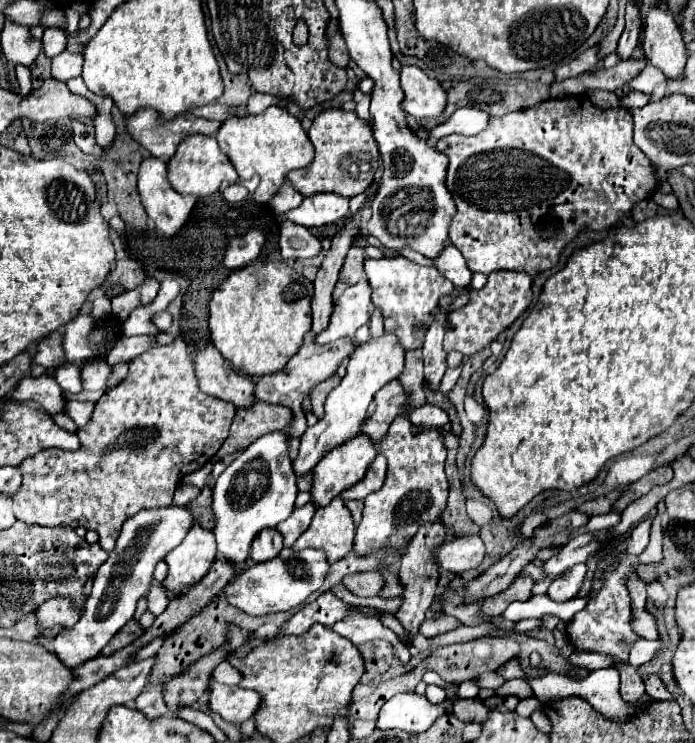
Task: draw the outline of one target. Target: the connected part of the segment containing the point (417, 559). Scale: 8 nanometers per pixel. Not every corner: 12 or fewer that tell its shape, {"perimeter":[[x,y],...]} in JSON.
{"perimeter":[[442,520],[424,522],[400,564],[404,604],[396,618],[416,634],[436,584]]}

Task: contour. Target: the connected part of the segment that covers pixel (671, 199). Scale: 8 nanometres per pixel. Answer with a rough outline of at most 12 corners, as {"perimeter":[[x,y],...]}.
{"perimeter":[[656,192],[652,199],[668,211],[679,207],[673,194]]}

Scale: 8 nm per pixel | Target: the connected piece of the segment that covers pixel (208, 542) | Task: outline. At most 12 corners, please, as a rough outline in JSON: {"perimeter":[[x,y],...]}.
{"perimeter":[[194,524],[164,558],[170,596],[206,576],[214,558],[212,530]]}

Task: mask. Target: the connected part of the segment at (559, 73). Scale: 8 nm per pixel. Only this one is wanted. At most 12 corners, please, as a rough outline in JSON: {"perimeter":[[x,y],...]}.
{"perimeter":[[594,44],[578,58],[556,68],[556,80],[564,80],[600,66]]}

